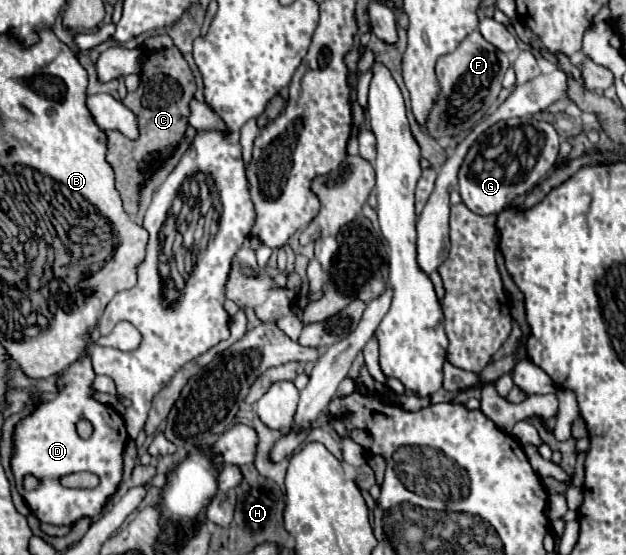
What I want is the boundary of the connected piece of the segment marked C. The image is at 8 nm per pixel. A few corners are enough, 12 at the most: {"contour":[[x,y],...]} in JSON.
{"contour":[[143,51],[121,101],[139,139],[107,131],[127,215],[137,187],[177,147],[195,81],[181,51]]}

